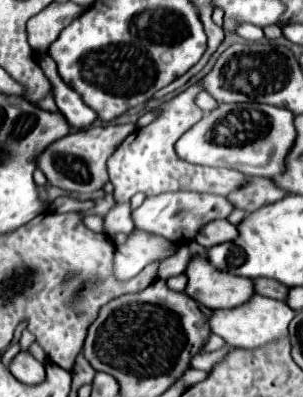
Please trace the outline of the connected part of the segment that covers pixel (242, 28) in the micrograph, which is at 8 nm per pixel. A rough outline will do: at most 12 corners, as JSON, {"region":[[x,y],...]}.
{"region":[[237,23],[235,33],[251,43],[263,41],[263,29]]}

